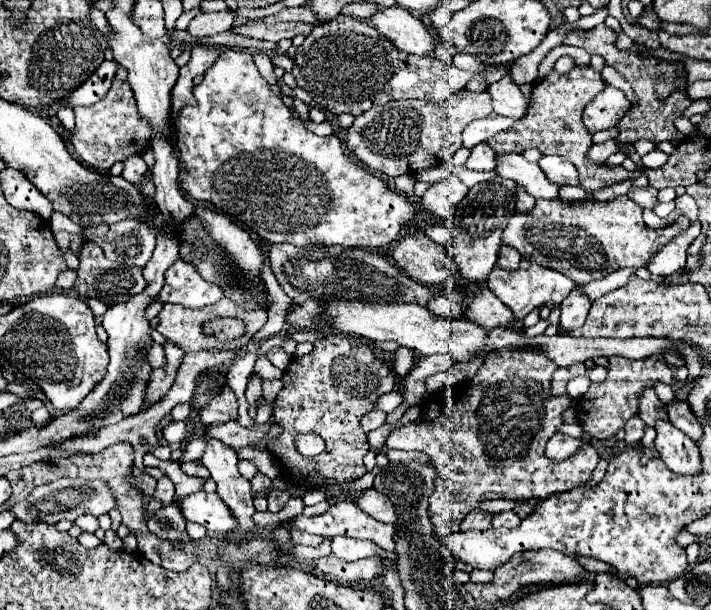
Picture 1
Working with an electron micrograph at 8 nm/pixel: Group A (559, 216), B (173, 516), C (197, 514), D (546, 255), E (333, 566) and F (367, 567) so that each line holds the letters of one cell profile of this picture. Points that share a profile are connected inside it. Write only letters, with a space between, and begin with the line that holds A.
A D
B
C
E F

